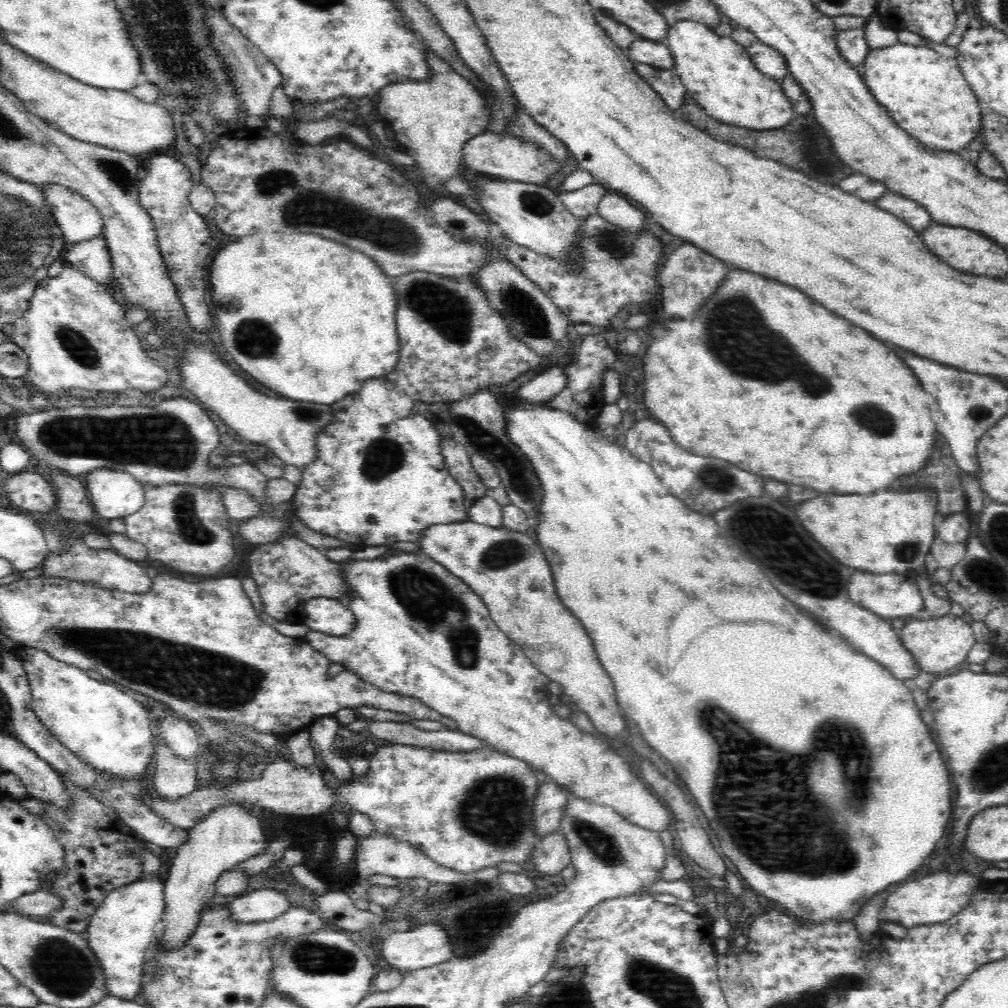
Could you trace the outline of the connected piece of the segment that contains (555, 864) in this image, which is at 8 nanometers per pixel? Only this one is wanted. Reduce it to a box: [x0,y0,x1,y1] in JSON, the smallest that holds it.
[530,833,571,875]

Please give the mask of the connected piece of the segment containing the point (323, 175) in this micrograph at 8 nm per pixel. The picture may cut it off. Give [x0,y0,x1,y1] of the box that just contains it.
[197,126,484,280]

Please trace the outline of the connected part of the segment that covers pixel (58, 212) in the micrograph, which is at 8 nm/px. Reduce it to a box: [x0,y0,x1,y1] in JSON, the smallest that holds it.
[40,184,104,244]

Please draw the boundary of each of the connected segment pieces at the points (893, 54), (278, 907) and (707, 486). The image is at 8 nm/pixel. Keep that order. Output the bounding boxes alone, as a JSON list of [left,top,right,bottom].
[[861,43,983,152],[228,888,291,921],[625,419,764,516]]

